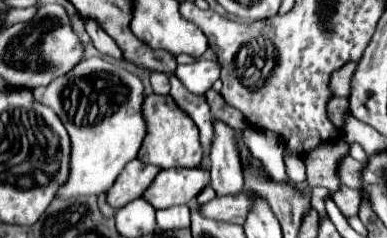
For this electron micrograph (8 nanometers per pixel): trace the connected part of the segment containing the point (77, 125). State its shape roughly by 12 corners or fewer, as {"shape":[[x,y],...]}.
{"shape":[[100,57],[34,87],[62,119],[58,199],[102,195],[136,159],[142,81]]}

